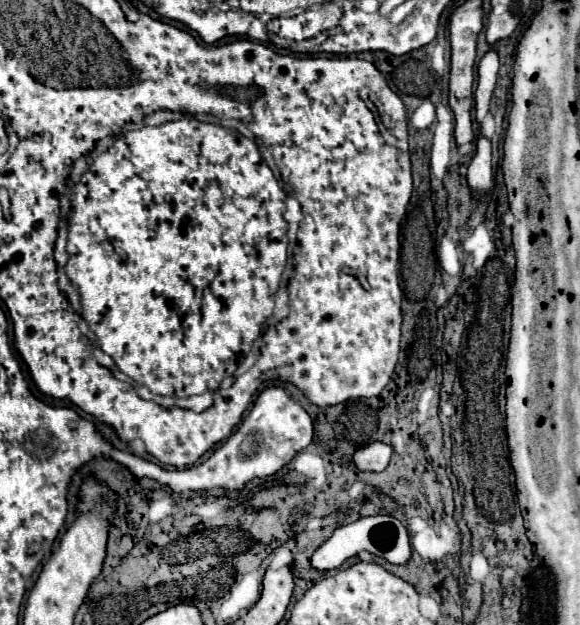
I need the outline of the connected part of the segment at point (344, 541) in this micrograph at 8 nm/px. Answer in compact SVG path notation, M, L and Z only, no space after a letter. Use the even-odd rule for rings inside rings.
M375 515L375 517L357 519L355 523L337 527L333 531L333 535L315 549L315 553L311 555L309 561L311 561L311 567L317 571L331 571L331 569L337 569L349 557L355 557L359 551L369 551L373 555L381 553L381 557L385 557L389 563L399 563L399 565L403 561L409 561L411 543L409 543L405 525L391 515Z

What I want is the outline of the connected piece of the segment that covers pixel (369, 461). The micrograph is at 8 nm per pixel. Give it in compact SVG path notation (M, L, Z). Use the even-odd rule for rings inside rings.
M369 443L367 447L355 451L353 461L359 471L383 471L389 465L393 449L385 443Z

